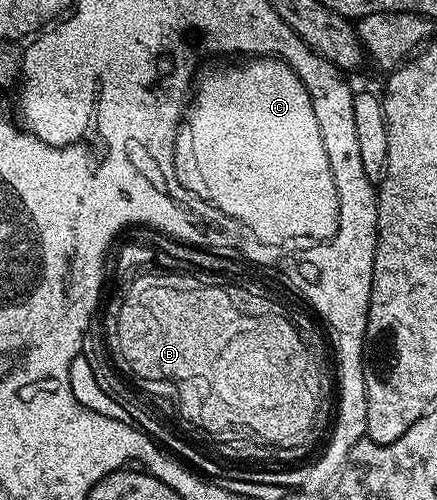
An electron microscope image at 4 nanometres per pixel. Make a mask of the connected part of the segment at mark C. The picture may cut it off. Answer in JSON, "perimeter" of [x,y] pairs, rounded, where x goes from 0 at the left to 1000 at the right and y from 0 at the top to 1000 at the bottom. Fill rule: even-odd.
{"perimeter":[[[581,112],[563,124],[556,132],[499,132],[492,140],[481,140],[471,150],[455,154],[449,164],[449,178],[439,188],[439,202],[432,206],[430,218],[421,230],[421,242],[407,254],[407,280],[398,288],[398,342],[412,360],[412,368],[421,378],[432,380],[444,390],[446,398],[460,400],[465,406],[492,412],[503,424],[513,424],[522,434],[535,438],[547,454],[565,452],[595,482],[597,490],[609,492],[654,492],[661,484],[689,486],[698,480],[703,486],[716,488],[721,484],[744,484],[769,464],[773,454],[773,370],[760,360],[760,344],[751,336],[751,304],[741,304],[741,272],[732,272],[732,248],[723,248],[723,224],[714,224],[714,200],[705,192],[705,176],[696,176],[696,168],[686,160],[686,152],[677,152],[677,144],[668,144],[668,136],[657,124],[645,122],[641,116],[625,112]]]}

